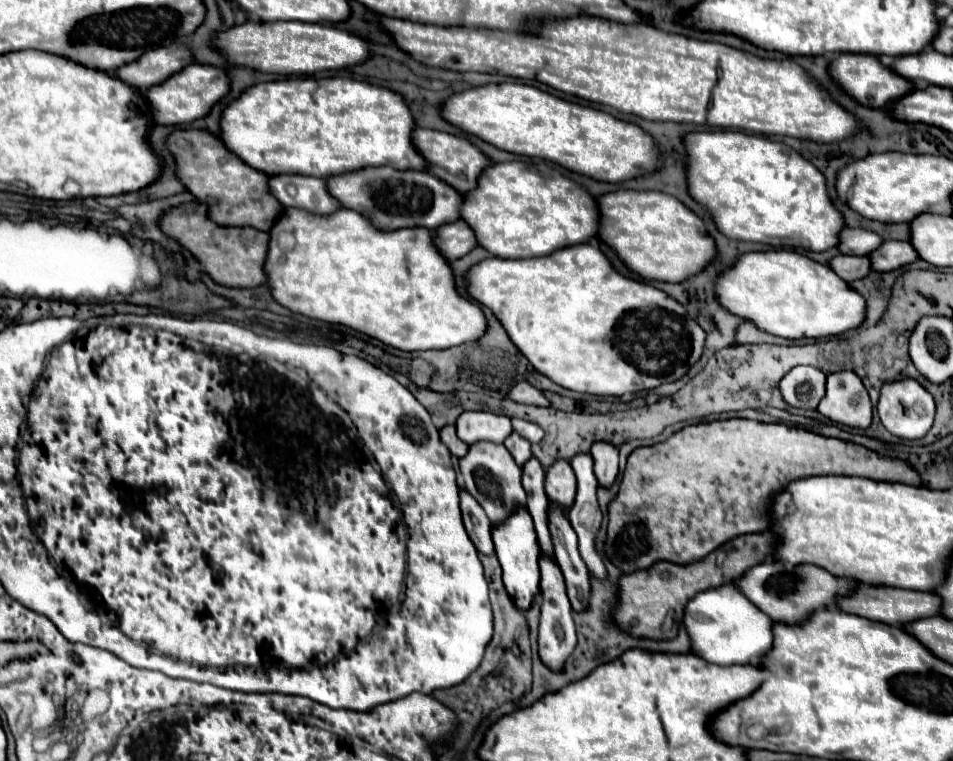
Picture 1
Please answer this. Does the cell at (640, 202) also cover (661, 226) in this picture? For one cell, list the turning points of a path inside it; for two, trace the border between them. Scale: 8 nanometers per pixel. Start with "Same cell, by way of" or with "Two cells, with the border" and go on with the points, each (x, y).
Same cell, by way of (637, 219), (645, 221)

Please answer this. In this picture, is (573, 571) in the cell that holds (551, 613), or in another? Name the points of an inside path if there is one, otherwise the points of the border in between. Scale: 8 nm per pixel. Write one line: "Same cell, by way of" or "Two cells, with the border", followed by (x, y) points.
Two cells, with the border (554, 560), (554, 564), (557, 564), (560, 567), (560, 570), (562, 571), (565, 580), (565, 585), (567, 588), (567, 595), (570, 599), (573, 613)

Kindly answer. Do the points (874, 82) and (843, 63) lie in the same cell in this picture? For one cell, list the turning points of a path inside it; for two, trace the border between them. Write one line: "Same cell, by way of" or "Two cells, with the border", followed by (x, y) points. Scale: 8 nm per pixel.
Same cell, by way of (845, 77)

